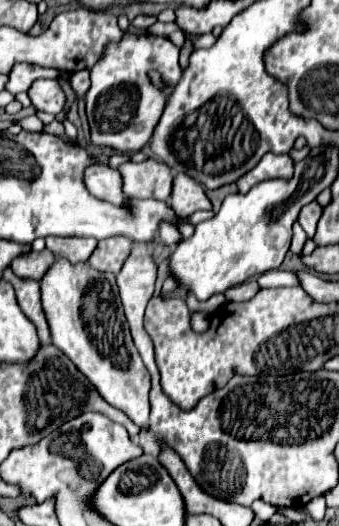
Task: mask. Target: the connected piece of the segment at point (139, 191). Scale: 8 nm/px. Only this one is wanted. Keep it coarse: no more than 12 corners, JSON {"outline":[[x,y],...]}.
{"outline":[[155,158],[119,166],[123,194],[167,200],[173,172]]}

